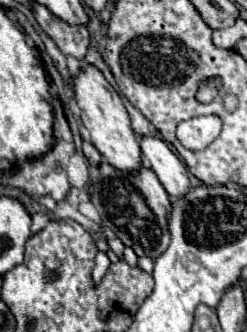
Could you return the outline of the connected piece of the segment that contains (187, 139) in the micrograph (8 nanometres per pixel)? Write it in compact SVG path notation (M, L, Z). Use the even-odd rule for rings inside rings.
M198 116L178 124L176 136L188 150L204 150L220 134L218 116Z

